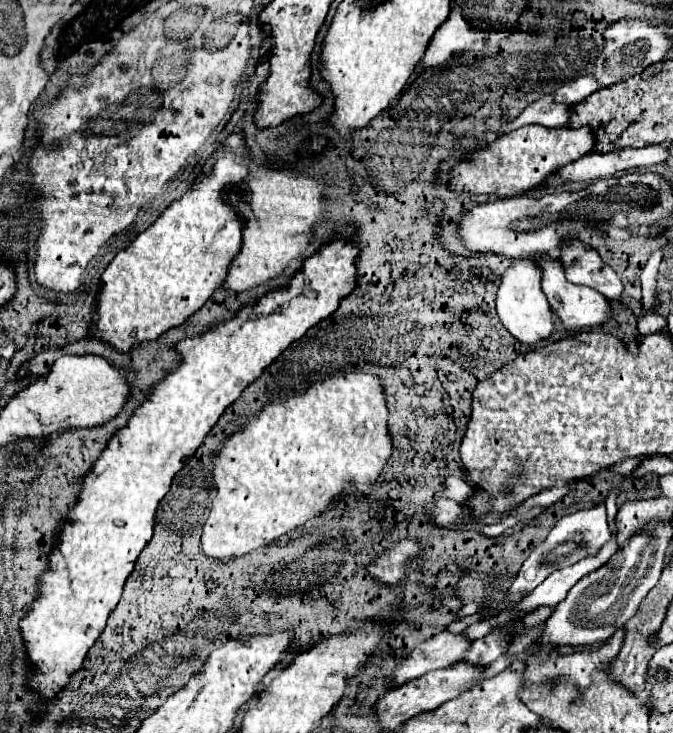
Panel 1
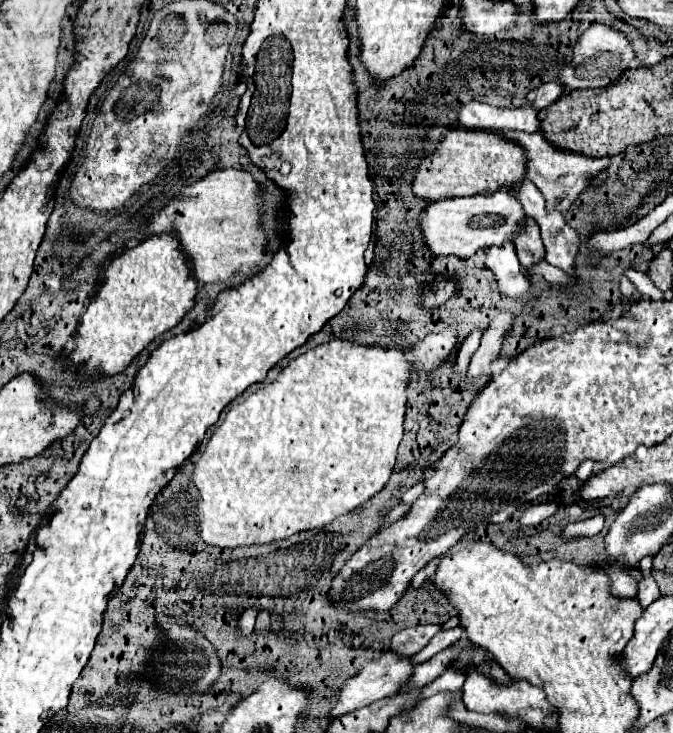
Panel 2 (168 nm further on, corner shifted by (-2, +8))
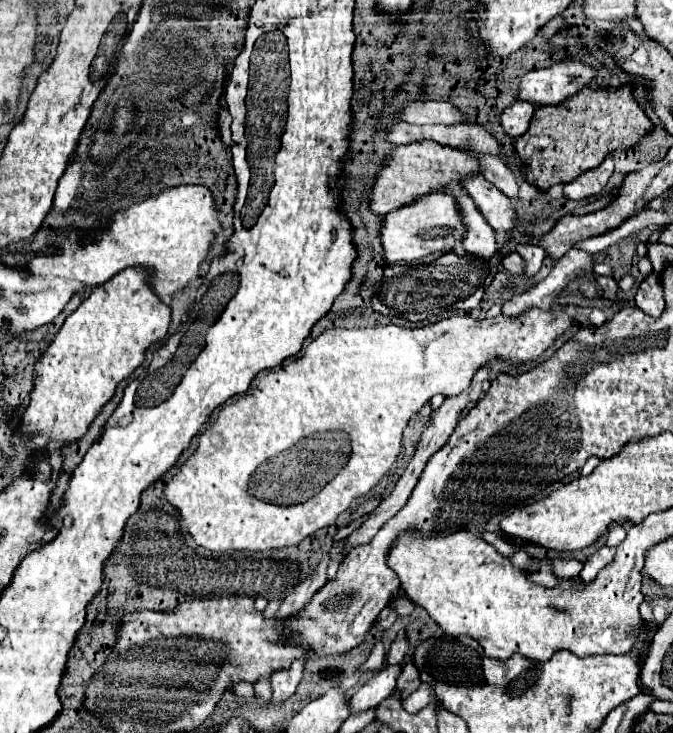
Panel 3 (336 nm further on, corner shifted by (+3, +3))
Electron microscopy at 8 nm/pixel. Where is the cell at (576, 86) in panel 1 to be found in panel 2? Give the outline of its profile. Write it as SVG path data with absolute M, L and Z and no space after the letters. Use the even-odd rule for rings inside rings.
M548 82L548 84L534 88L526 98L536 110L542 110L542 108L550 106L552 102L556 102L562 94L566 94L566 90L564 90L564 86L560 86L560 82Z

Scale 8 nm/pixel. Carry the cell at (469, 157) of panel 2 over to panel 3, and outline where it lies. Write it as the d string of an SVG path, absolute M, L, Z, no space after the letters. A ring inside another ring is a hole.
M435 141L399 145L387 153L381 171L375 175L373 191L369 195L369 209L377 215L385 215L393 209L411 203L417 195L439 191L445 183L461 181L463 177L469 177L473 173L479 173L479 163L475 157L465 155L461 149L443 147Z

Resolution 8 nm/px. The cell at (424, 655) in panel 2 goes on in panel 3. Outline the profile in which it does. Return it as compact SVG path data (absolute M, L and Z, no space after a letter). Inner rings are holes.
M387 665L377 675L373 675L365 685L361 685L349 699L351 715L377 707L385 697L389 697L395 689L395 681L399 673L401 673L401 665Z

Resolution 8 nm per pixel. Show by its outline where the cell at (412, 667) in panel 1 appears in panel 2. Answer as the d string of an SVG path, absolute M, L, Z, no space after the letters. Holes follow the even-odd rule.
M386 652L382 654L378 660L372 660L368 662L356 676L352 676L348 682L344 682L342 690L340 690L340 698L338 698L338 704L334 706L334 710L330 712L332 716L342 716L342 714L348 714L356 708L362 708L362 706L368 706L380 698L386 698L390 694L396 694L400 690L400 686L404 686L412 672L414 672L414 660L410 656L402 656L398 652Z

